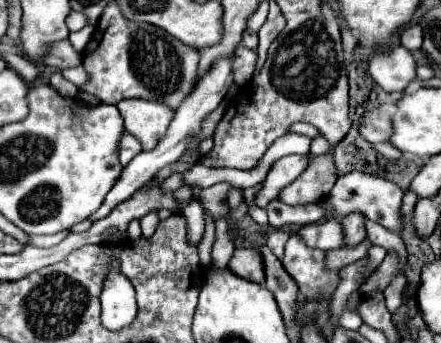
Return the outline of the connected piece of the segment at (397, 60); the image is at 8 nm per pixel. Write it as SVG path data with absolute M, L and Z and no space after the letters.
M391 46L387 54L373 54L369 74L387 92L403 92L415 78L417 62L403 46Z

